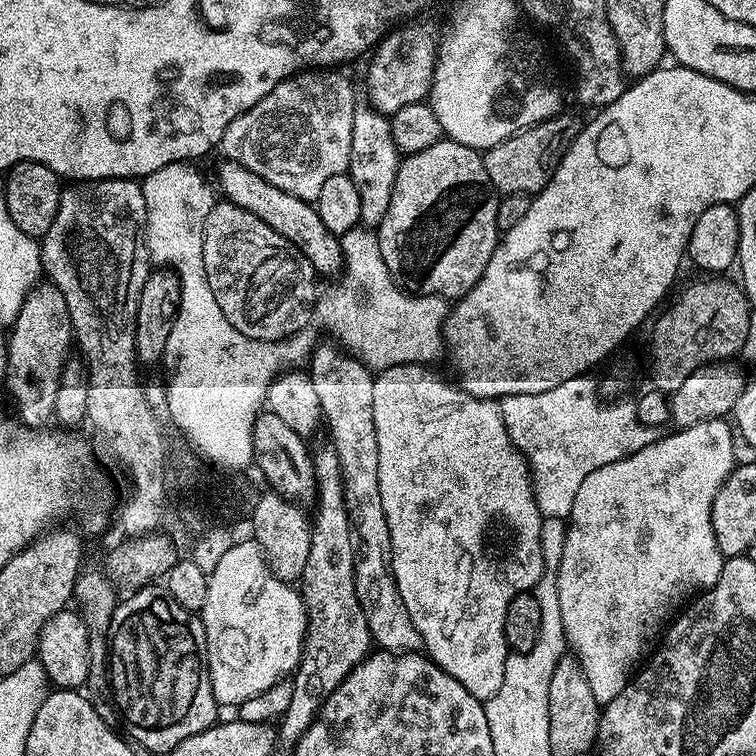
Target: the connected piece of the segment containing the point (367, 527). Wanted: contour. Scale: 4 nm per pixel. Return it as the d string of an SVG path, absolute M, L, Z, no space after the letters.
M317 343L312 349L306 371L318 394L323 423L332 435L330 446L338 454L342 466L344 501L356 546L354 586L358 602L366 614L373 645L385 652L420 652L424 647L414 626L406 602L398 594L392 573L390 526L386 526L386 510L382 510L382 494L378 491L378 434L374 434L374 376L368 367L335 343Z

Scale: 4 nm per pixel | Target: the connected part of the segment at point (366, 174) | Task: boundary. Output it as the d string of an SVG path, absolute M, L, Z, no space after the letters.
M357 103L350 138L352 141L347 175L352 177L354 186L358 186L358 198L361 202L360 224L379 226L390 204L394 178L398 174L402 159L402 153L394 146L392 121L367 103Z

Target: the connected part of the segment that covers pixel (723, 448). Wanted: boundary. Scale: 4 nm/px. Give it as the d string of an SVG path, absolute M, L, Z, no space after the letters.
M727 419L698 422L698 426L672 430L669 436L668 433L661 435L660 439L647 444L642 450L618 462L610 462L610 466L602 466L602 470L594 470L594 474L589 474L582 481L582 487L579 488L578 495L574 498L574 506L566 521L568 526L566 547L562 550L562 562L556 571L558 574L558 603L562 606L562 626L568 639L568 648L582 662L586 682L590 682L590 690L594 690L594 698L602 706L614 702L614 698L618 698L618 694L626 690L628 681L641 667L642 661L649 655L650 649L657 643L658 637L665 631L669 621L689 601L699 596L700 593L707 592L714 586L714 582L718 582L718 574L722 574L722 566L726 558L718 550L718 538L714 538L712 507L718 490L724 485L726 478L738 463L736 444L738 445L738 440L734 435L733 425Z

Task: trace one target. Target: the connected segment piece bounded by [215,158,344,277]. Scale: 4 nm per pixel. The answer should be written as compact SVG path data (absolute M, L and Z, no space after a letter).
M227 158L221 161L220 169L216 172L215 183L218 185L219 195L227 203L242 206L242 210L254 214L254 218L266 222L270 230L282 234L282 238L290 241L321 277L332 275L335 277L343 269L344 255L340 246L340 236L328 232L326 226L322 226L322 218L316 212L315 203L294 198L294 194L286 194L286 190L278 190L278 186L270 186L266 178L258 178L254 170L246 170L246 166L238 162Z

